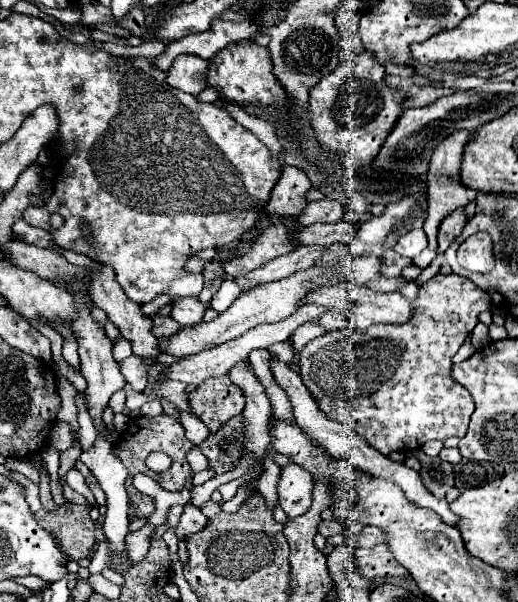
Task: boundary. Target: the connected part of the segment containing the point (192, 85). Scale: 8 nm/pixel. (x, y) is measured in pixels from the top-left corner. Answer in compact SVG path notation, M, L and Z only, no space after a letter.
M180 55L176 57L172 69L168 71L166 83L178 91L198 95L206 89L206 73L208 73L208 61L196 57L196 55Z

